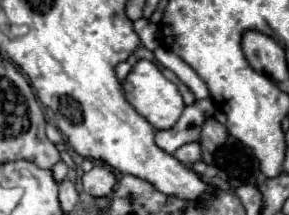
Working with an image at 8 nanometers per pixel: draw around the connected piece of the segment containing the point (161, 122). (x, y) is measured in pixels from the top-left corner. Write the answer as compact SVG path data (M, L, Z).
M138 60L136 62L136 66L124 78L122 90L124 90L124 98L132 104L132 108L140 116L144 116L156 130L172 128L178 122L178 118L184 110L184 102L182 102L182 96L180 96L178 88L168 78L164 78L160 68L150 60Z

